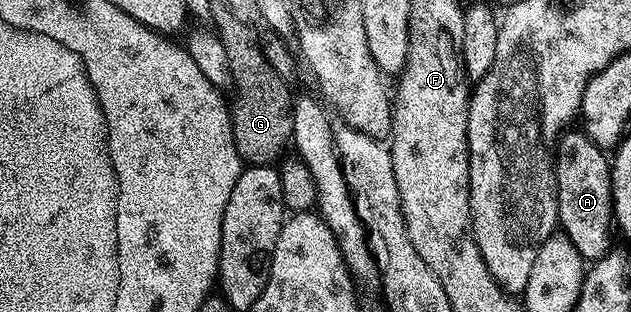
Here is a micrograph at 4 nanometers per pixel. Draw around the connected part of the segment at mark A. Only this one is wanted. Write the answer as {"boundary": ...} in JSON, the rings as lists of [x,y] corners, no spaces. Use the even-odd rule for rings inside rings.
{"boundary":[[[583,130],[560,133],[555,144],[553,173],[557,183],[557,222],[564,239],[570,240],[586,262],[601,259],[610,251],[609,227],[615,224],[613,214],[613,178],[611,160]]]}

